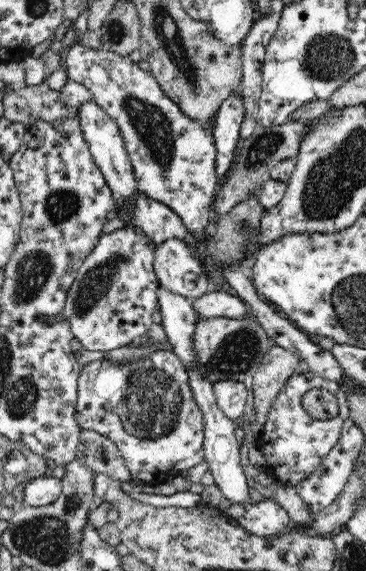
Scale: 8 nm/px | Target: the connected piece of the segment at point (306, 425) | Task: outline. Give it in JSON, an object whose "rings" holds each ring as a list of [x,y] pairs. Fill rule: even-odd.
{"rings":[[[309,371],[302,374],[297,372],[287,378],[284,386],[271,402],[266,417],[263,433],[255,447],[259,448],[265,456],[263,471],[273,476],[279,485],[297,486],[303,479],[311,477],[335,443],[339,442],[350,413],[345,394],[340,390],[338,383]],[[311,389],[326,389],[337,398],[339,413],[333,419],[315,419],[303,408],[301,399]]]}

